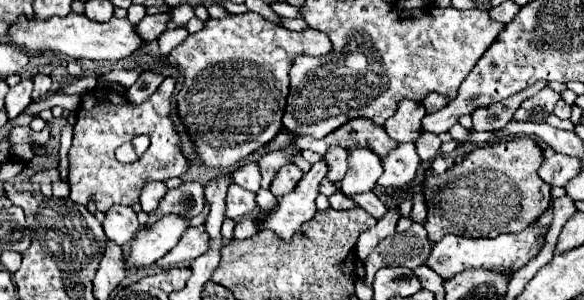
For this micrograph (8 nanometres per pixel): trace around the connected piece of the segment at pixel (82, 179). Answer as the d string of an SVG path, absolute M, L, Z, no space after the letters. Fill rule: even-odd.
M165 78L157 88L157 92L141 106L129 104L125 96L105 86L89 90L83 96L83 102L79 106L79 118L73 128L73 146L69 150L69 164L71 164L69 198L73 202L87 206L89 200L93 198L97 210L101 212L107 212L115 204L133 206L135 202L139 202L141 188L147 182L183 176L183 172L187 170L187 160L181 156L179 140L175 136L175 128L169 118L173 88L175 80ZM137 134L147 134L151 138L151 146L137 162L121 164L115 158L115 150Z

